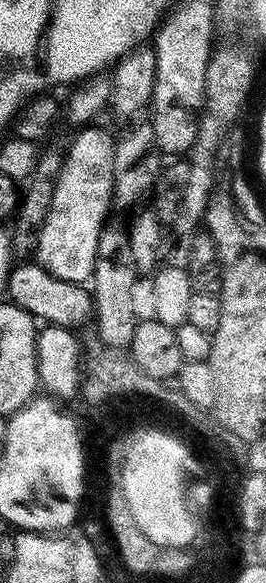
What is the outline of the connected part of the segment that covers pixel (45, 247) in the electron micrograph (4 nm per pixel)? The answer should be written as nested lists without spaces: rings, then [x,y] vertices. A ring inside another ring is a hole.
[[[84,127],[72,141],[72,146],[64,153],[64,165],[56,180],[56,190],[50,203],[50,211],[46,215],[44,225],[38,231],[38,245],[36,253],[39,264],[43,265],[50,275],[58,279],[84,283],[93,276],[96,267],[96,257],[99,255],[99,241],[106,228],[108,208],[114,205],[113,189],[115,171],[115,147],[117,138],[108,134],[104,129]]]

